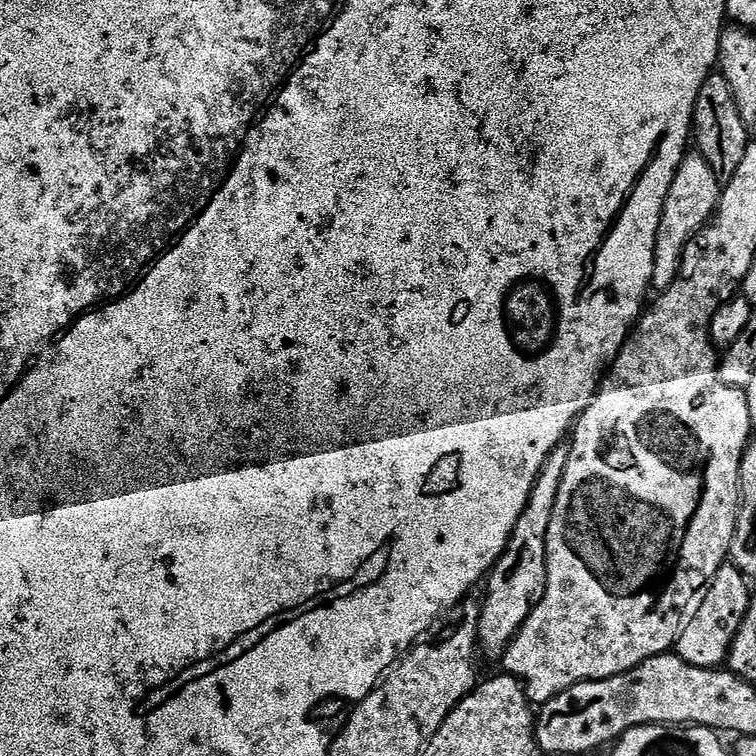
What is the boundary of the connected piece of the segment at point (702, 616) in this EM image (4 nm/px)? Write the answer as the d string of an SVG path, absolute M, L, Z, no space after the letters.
M725 562L704 589L694 611L685 619L674 645L675 655L690 662L690 666L719 669L727 661L736 632L754 597L751 591L748 592L748 584L749 581L731 562Z

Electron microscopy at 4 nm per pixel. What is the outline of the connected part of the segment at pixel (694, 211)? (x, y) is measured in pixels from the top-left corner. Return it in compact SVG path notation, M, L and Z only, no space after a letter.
M696 150L685 154L674 174L674 182L670 182L670 190L666 194L666 202L658 226L652 275L652 288L657 293L665 292L676 281L676 277L680 274L680 263L686 246L703 228L708 227L712 217L716 215L721 191L722 181L714 174L714 170L710 170L710 162L706 162L706 158Z

